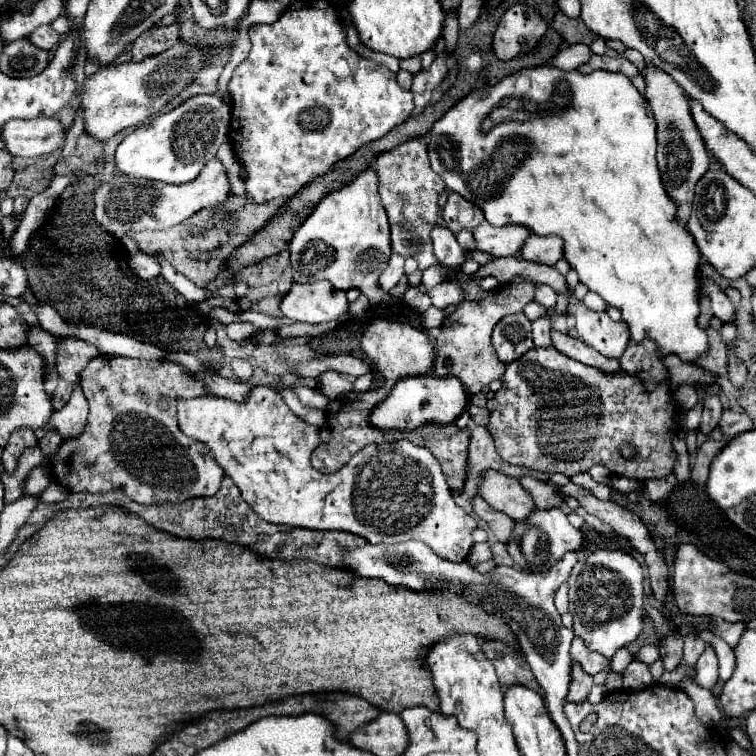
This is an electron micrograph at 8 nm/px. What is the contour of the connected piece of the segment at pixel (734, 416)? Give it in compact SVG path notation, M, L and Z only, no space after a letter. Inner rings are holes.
M723 411L723 417L719 421L719 429L723 437L735 437L743 431L753 429L753 421L749 419L747 413L735 413L735 411Z

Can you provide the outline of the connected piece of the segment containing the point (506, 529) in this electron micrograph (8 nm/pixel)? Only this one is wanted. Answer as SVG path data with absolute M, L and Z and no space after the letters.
M481 497L475 499L475 513L479 519L483 519L493 535L501 541L501 543L509 543L511 541L511 535L513 535L513 527L515 527L515 521L499 511L495 511L491 505L487 505Z

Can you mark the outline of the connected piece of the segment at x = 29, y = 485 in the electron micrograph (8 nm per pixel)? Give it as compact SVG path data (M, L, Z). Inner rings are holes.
M38 465L33 469L25 481L25 495L35 495L40 497L43 491L49 486L51 478L47 475L45 468L42 465Z

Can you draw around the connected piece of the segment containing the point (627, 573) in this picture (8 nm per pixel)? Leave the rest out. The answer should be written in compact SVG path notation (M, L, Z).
M593 551L579 553L579 561L569 575L569 613L573 615L573 631L591 651L611 659L617 649L635 641L643 629L643 569L637 559L625 551Z

